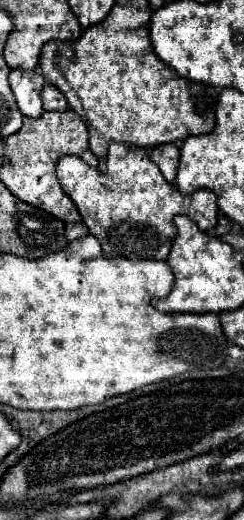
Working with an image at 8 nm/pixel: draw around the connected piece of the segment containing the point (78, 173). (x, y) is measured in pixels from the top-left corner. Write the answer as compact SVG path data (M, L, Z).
M121 142L111 144L107 172L99 172L77 156L63 156L57 162L57 178L79 208L83 222L99 240L105 254L129 260L167 260L177 236L177 228L173 224L177 214L189 216L201 230L211 230L217 226L217 196L211 190L197 190L191 196L181 194L163 178L159 166L149 158L147 150L139 146L125 146Z

